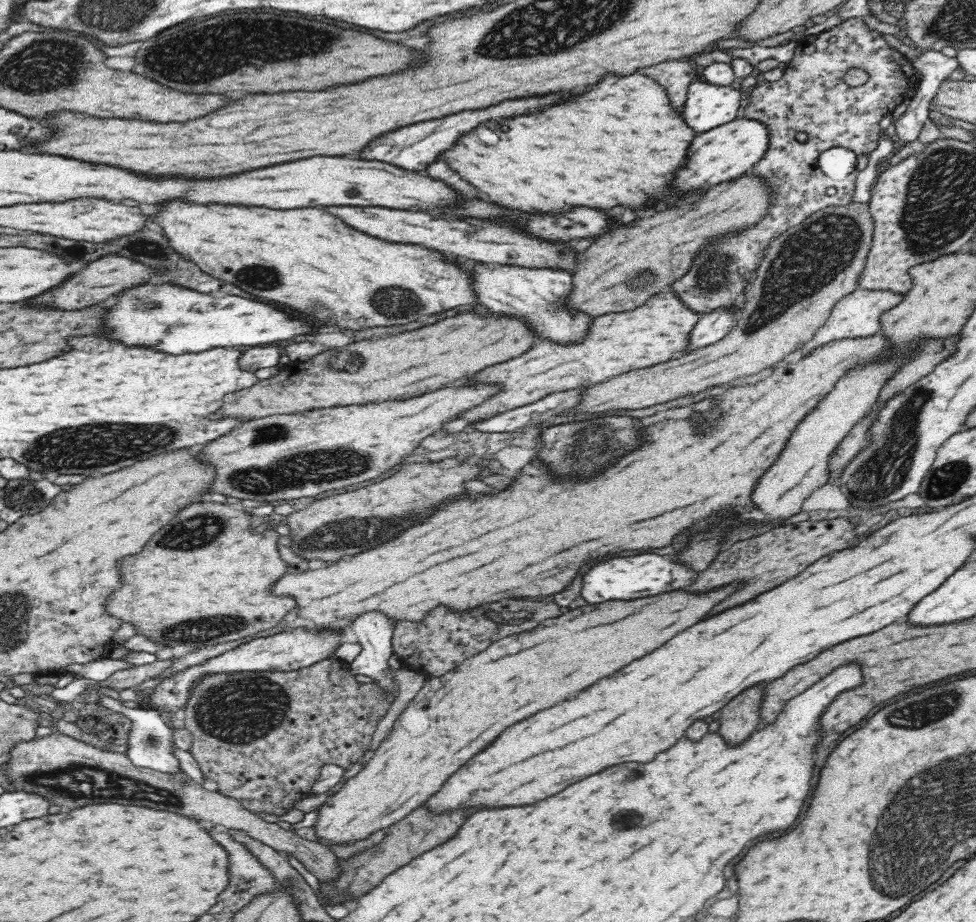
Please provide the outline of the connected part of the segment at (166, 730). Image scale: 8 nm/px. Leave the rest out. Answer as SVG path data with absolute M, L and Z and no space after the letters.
M127 704L127 708L122 708L122 712L124 712L124 716L129 718L128 748L125 752L129 761L134 766L151 768L164 774L176 774L176 772L180 772L180 762L172 753L172 748L175 746L172 729L164 722L164 719L160 716L160 712L132 704Z

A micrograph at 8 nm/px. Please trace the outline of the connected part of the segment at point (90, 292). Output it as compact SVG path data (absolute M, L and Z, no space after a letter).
M104 256L100 260L90 262L86 268L78 270L76 274L72 274L68 280L64 280L56 288L50 288L50 292L44 292L44 294L32 298L30 304L42 306L42 308L58 308L58 310L80 310L80 308L103 302L106 298L110 298L122 290L144 284L144 282L148 282L148 278L156 273L155 268L128 260L128 258L122 258L122 256Z

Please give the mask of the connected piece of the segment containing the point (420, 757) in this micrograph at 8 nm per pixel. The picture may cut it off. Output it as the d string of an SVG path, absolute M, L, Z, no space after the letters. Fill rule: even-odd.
M728 584L724 588L716 588L704 594L676 590L640 600L612 600L606 604L576 608L554 620L546 620L546 624L540 624L530 632L493 642L485 651L464 660L460 666L445 675L426 678L423 687L399 714L392 730L380 742L374 756L321 805L313 825L317 838L315 841L328 848L335 848L336 844L364 840L376 830L385 830L396 824L420 804L424 804L434 792L438 792L438 788L442 788L450 774L454 774L472 756L492 744L498 734L504 732L508 726L566 700L568 694L580 692L598 682L600 678L618 672L632 660L650 654L652 650L666 644L670 638L674 638L678 632L700 622L716 604L734 594L738 588L738 584ZM628 606L646 606L646 610L632 610Z

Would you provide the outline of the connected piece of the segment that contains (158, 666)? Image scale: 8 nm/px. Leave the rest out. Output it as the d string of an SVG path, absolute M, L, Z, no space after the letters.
M174 657L163 661L156 659L150 664L128 668L127 670L119 670L107 679L99 681L98 684L104 688L113 688L118 691L122 691L124 688L133 689L137 684L142 684L145 680L155 678L162 671L172 667L174 659Z

